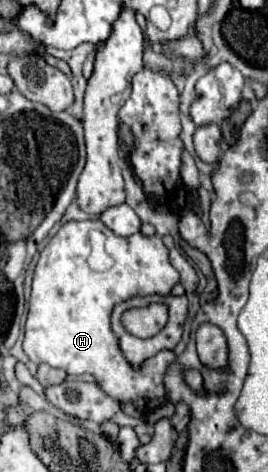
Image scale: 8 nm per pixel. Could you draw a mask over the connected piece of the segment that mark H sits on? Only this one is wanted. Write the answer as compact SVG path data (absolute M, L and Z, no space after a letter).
M86 220L86 222L68 222L64 224L46 248L40 254L40 260L34 270L32 282L32 298L30 298L30 314L26 322L26 336L24 336L24 352L36 364L50 364L52 368L62 368L70 376L92 374L94 380L102 386L102 390L118 402L132 402L140 412L150 414L168 402L168 392L164 386L164 376L168 366L176 360L176 354L158 352L156 356L144 360L138 368L132 366L118 344L118 336L110 326L110 316L116 304L130 300L132 296L150 296L160 294L166 296L178 284L180 274L170 264L168 248L162 244L158 234L144 236L134 234L128 238L116 236L110 232L100 220Z

